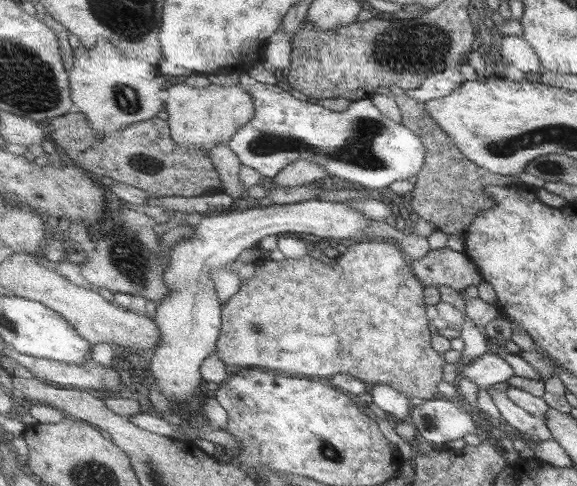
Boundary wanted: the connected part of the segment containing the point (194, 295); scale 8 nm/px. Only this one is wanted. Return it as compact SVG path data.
M320 199L293 204L273 203L265 208L249 206L196 218L190 237L183 236L172 246L170 264L164 273L170 292L159 301L153 317L160 331L160 342L150 354L147 376L173 404L185 405L195 397L195 391L203 381L201 365L216 353L222 334L224 304L210 274L214 269L232 265L246 249L270 235L309 233L333 243L353 240L357 234L364 234L373 222L356 207L350 207L348 202Z

